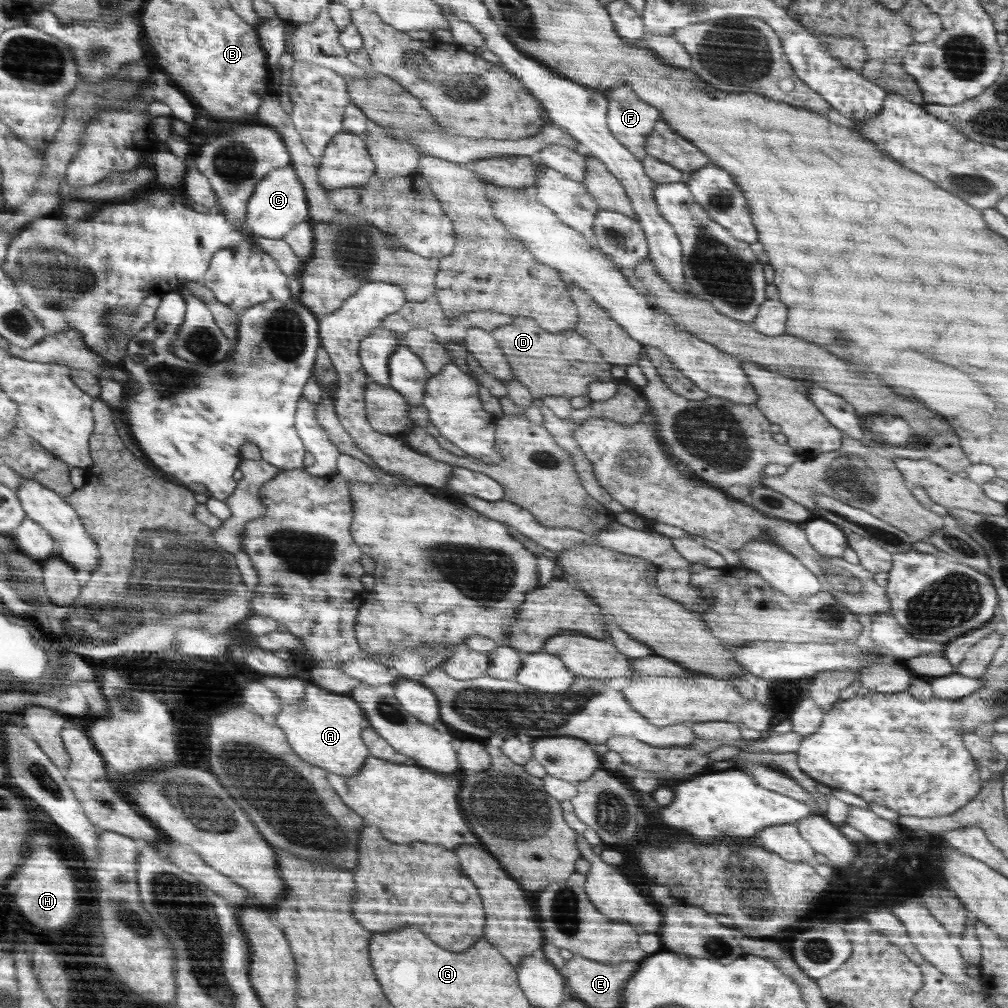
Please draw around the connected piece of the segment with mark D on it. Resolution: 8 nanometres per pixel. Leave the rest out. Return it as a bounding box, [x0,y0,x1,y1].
[489,315,615,400]

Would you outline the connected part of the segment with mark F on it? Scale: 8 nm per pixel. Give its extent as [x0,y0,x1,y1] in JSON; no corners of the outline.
[606,85,660,159]

